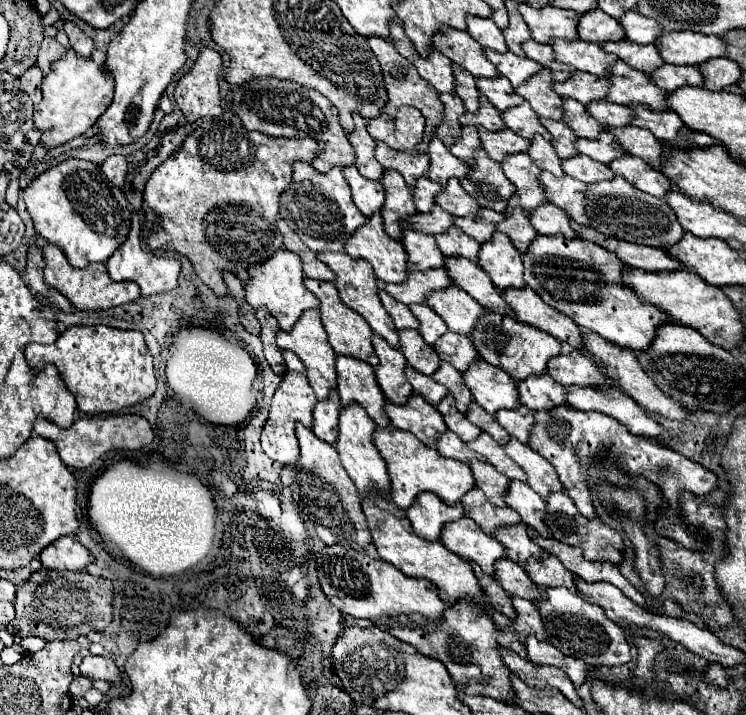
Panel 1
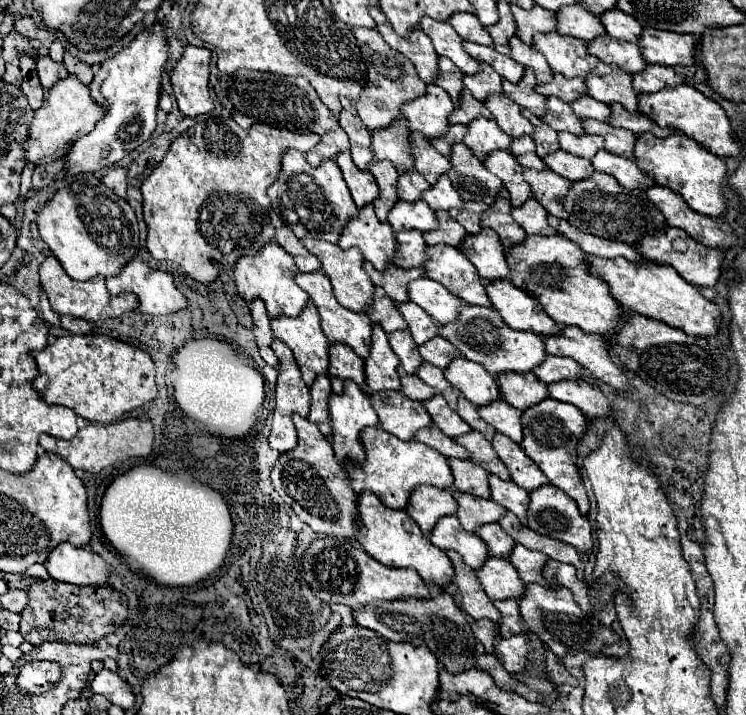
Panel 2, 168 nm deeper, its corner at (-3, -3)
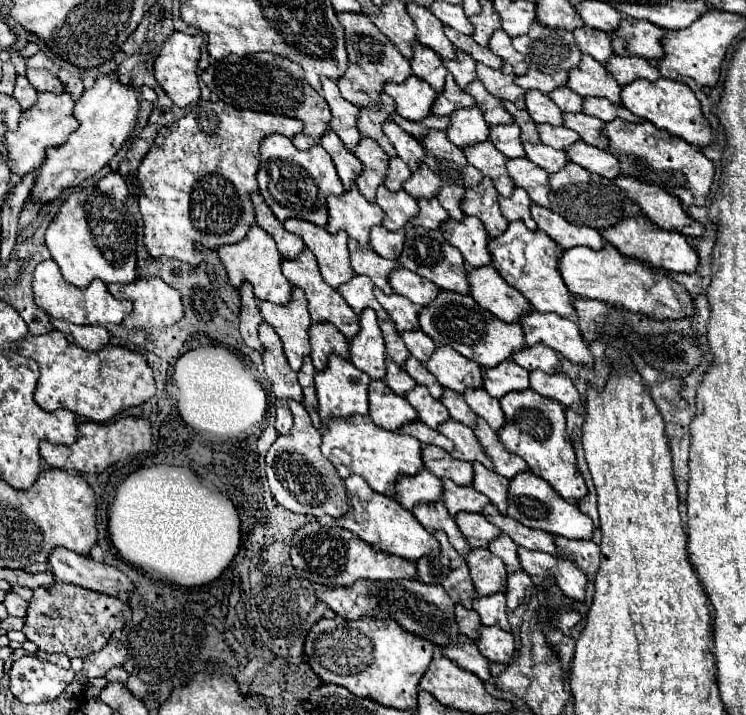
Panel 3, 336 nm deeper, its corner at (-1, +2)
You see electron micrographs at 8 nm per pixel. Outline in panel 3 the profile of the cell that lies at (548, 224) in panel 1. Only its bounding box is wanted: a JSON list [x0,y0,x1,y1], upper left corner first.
[499,188,537,230]

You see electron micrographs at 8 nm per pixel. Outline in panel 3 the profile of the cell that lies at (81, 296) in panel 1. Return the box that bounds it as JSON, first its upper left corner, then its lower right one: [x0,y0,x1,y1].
[33,260,133,326]

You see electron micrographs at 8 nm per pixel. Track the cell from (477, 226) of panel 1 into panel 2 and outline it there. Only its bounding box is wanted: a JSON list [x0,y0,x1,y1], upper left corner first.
[451,203,487,235]

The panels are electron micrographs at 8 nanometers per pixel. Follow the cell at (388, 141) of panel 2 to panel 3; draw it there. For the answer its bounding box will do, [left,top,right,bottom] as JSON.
[357,94,397,156]

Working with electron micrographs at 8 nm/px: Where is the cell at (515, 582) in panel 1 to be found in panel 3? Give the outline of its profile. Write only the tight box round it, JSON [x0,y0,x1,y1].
[465,548,507,596]

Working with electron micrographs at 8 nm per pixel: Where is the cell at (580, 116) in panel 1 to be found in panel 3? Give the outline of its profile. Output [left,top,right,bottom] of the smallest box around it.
[525,90,563,126]

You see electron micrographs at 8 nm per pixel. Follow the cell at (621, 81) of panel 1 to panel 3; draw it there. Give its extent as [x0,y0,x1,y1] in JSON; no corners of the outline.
[567,56,621,104]

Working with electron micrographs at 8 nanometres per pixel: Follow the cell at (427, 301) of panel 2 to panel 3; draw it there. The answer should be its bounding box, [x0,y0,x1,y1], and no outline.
[389,268,439,306]

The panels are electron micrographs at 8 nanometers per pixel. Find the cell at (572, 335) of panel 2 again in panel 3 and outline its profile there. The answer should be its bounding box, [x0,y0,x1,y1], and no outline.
[519,310,593,366]

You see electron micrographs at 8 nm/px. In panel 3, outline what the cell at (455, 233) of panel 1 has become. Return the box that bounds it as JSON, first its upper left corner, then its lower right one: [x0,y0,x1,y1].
[409,198,449,230]

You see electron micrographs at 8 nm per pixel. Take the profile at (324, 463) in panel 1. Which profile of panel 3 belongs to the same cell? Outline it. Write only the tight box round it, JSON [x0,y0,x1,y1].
[267,400,347,518]

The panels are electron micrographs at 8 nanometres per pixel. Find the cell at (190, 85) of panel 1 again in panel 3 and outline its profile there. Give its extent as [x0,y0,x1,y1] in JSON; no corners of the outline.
[153,32,203,106]

